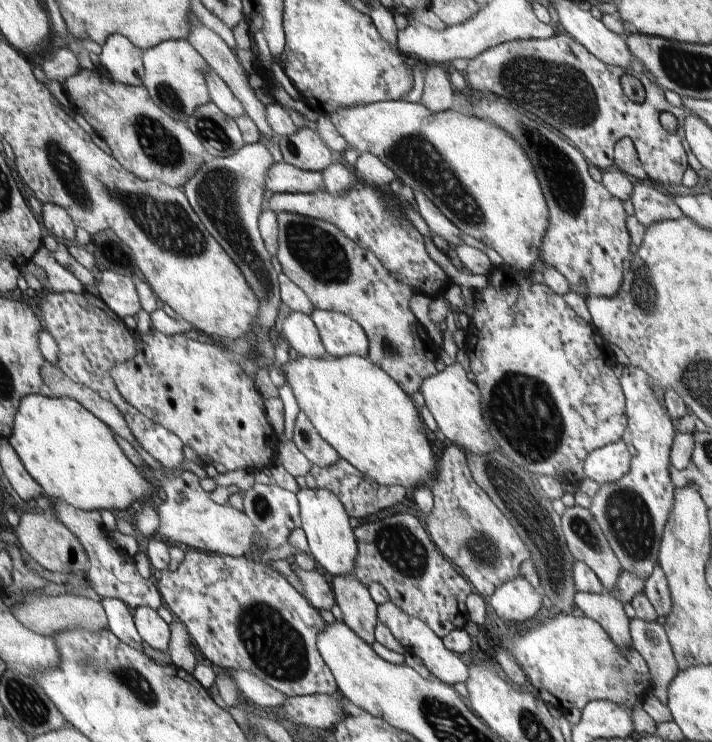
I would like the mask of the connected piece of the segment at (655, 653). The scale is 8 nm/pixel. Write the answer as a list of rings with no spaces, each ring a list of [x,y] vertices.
[[[634,618],[630,619],[629,629],[633,644],[632,649],[636,649],[648,663],[653,694],[661,703],[667,704],[669,686],[676,678],[676,675],[679,674],[679,666],[677,665],[675,654],[671,649],[671,644],[667,637],[665,628],[657,621],[650,622]]]

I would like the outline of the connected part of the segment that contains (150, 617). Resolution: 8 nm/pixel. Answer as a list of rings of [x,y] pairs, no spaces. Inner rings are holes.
[[[149,606],[135,608],[133,619],[144,643],[159,651],[169,650],[171,630],[157,610]]]

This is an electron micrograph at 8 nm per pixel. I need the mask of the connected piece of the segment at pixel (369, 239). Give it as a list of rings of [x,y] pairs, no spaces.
[[[357,177],[357,184],[346,194],[340,196],[340,198],[334,198],[327,190],[319,189],[313,193],[273,193],[270,194],[270,200],[268,200],[268,208],[278,213],[294,213],[296,215],[302,215],[305,217],[312,217],[313,219],[330,221],[335,224],[342,232],[345,232],[350,240],[356,241],[362,248],[369,249],[370,252],[375,253],[382,261],[387,269],[395,276],[396,273],[402,275],[410,284],[414,285],[414,288],[418,289],[418,292],[429,296],[431,299],[440,297],[440,294],[444,293],[444,286],[448,284],[448,276],[444,274],[444,270],[428,256],[426,251],[426,244],[424,244],[423,236],[412,226],[412,224],[402,219],[397,212],[398,206],[390,207],[385,202],[385,196],[381,190],[375,189],[371,186],[364,186]]]

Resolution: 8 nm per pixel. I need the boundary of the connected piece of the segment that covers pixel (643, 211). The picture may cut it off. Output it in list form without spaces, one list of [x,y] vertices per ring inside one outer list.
[[[635,184],[630,202],[635,209],[636,218],[644,227],[658,221],[673,221],[683,217],[683,212],[658,184]]]

